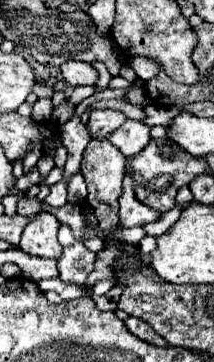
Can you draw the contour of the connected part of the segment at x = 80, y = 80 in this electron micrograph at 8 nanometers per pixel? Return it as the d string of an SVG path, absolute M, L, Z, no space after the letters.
M66 61L62 67L62 77L70 87L78 85L94 85L98 79L96 69L84 61Z

